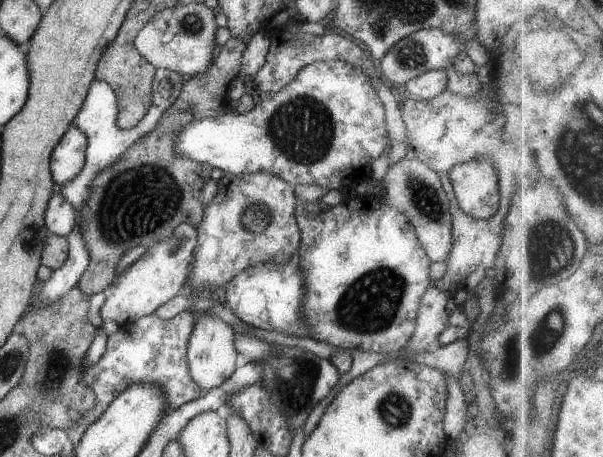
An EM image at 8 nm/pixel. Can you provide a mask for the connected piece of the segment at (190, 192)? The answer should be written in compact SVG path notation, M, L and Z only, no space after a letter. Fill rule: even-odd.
M178 100L170 107L159 120L156 128L136 141L113 164L102 169L92 183L91 193L83 206L83 235L87 240L90 253L90 264L79 280L78 287L83 293L92 296L101 291L108 291L117 276L119 258L134 247L149 249L161 243L180 223L198 226L202 222L205 210L200 195L202 187L210 178L212 167L209 164L200 164L182 153L177 153L175 142L177 134L186 125L199 115L190 107L188 100Z

